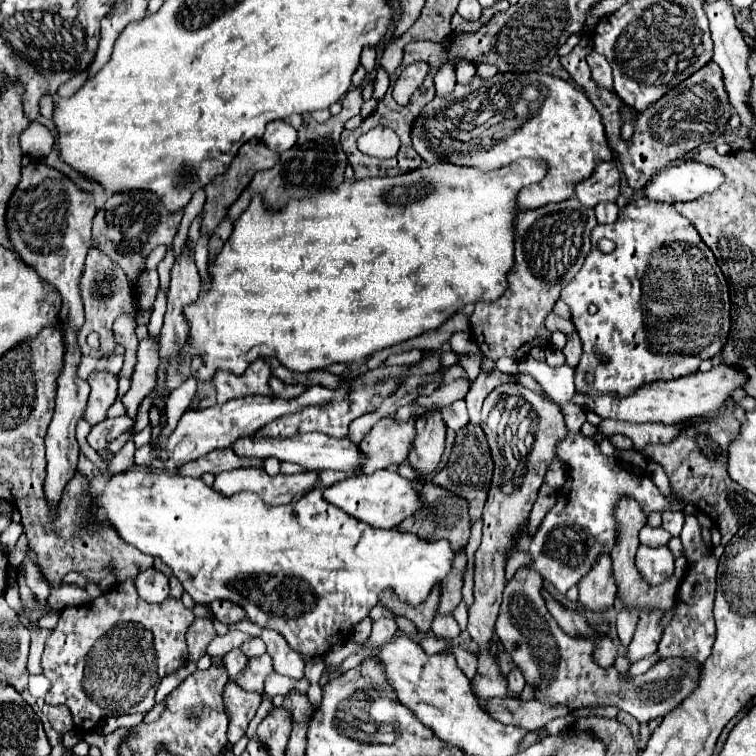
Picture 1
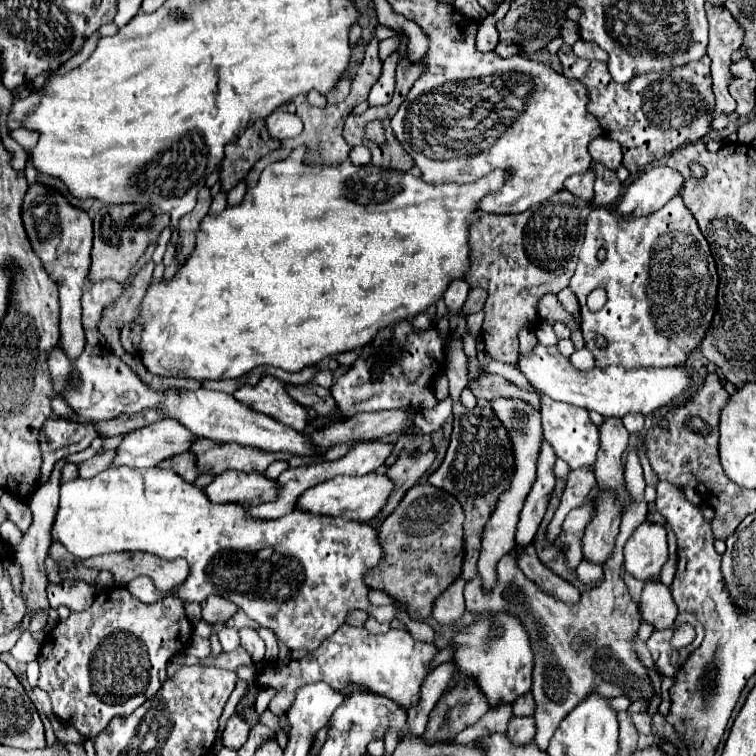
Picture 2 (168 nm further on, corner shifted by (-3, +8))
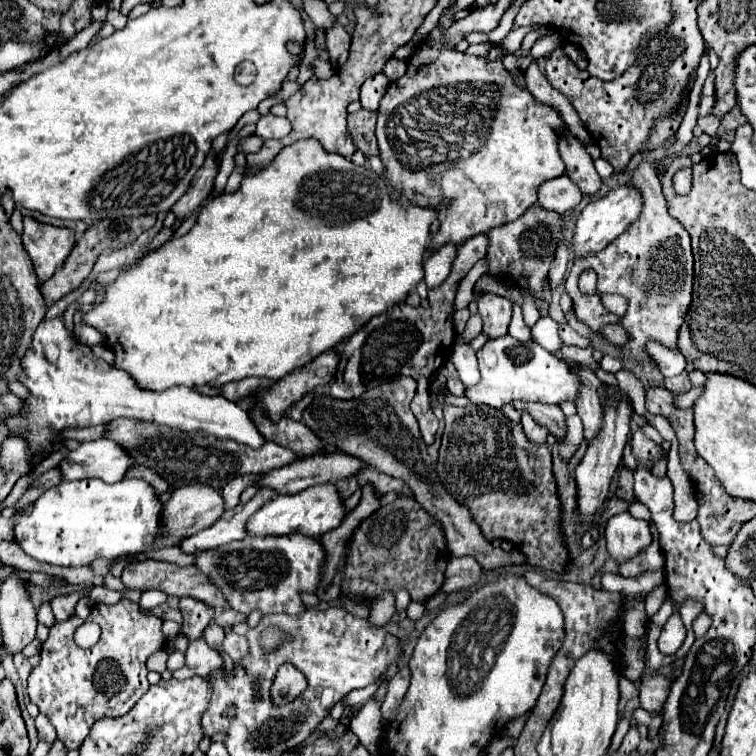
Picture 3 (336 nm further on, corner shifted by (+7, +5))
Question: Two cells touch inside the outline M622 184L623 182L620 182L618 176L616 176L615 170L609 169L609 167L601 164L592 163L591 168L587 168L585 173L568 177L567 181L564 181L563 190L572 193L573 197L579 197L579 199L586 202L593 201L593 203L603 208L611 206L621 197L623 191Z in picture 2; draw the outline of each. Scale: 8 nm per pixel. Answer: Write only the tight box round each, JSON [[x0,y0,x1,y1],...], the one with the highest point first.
[[591,163,623,208],[563,168,595,202]]

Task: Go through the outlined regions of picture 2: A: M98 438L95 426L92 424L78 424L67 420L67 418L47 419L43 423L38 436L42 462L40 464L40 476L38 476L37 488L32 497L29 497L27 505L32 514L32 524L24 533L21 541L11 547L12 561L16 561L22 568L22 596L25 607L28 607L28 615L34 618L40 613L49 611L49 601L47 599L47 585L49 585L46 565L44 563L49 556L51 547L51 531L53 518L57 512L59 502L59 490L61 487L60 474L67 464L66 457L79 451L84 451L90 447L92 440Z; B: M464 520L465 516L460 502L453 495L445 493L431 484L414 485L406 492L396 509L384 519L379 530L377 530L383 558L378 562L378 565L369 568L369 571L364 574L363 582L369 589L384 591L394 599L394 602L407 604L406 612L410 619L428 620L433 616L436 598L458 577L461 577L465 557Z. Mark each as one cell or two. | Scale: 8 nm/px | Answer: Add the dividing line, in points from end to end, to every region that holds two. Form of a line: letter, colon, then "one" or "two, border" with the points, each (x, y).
A: two, border (64, 460), (59, 460), (52, 467), (47, 481), (38, 487)
B: one

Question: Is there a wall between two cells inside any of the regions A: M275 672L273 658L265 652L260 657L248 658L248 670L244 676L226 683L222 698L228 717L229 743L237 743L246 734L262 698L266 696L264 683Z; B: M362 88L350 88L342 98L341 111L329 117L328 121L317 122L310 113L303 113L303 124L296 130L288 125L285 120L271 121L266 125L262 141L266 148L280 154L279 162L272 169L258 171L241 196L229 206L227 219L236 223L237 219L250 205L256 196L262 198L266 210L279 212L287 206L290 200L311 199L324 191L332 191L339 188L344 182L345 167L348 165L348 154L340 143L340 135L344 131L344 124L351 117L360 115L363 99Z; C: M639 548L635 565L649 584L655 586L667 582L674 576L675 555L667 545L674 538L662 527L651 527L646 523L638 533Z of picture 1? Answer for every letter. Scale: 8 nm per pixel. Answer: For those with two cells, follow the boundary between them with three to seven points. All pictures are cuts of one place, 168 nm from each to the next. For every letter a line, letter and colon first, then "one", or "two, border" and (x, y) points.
A: two, border (236, 680), (246, 690), (255, 691), (262, 697)
B: two, border (298, 130), (295, 143), (290, 148), (279, 153)
C: two, border (640, 545), (642, 543), (648, 546), (666, 545)

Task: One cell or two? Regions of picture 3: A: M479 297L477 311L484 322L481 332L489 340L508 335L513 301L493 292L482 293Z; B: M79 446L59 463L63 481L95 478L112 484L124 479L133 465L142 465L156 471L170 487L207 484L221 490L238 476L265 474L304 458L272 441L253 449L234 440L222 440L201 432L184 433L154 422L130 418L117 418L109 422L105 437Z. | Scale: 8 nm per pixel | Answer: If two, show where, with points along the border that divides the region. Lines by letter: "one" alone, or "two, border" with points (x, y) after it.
A: one
B: two, border (104, 437), (109, 437), (122, 446), (135, 464)

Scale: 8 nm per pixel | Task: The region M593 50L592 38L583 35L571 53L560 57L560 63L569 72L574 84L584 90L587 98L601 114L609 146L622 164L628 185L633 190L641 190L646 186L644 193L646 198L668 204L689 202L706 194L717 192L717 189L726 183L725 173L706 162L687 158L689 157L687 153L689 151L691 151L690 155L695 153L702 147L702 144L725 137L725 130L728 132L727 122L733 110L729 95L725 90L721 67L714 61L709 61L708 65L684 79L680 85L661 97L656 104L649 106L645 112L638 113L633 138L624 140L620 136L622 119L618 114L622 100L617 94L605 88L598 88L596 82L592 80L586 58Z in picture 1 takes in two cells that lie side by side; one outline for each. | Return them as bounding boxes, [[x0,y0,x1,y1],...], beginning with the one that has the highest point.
[[560,35,733,190],[644,158,726,204]]

